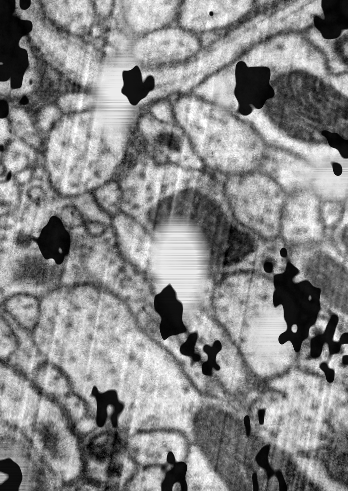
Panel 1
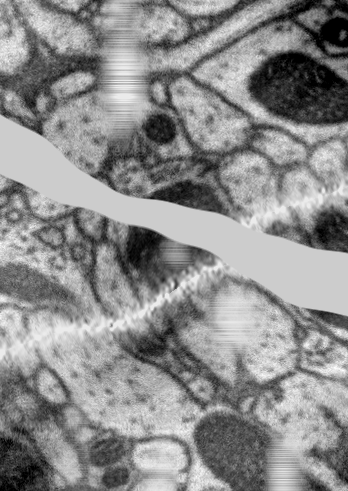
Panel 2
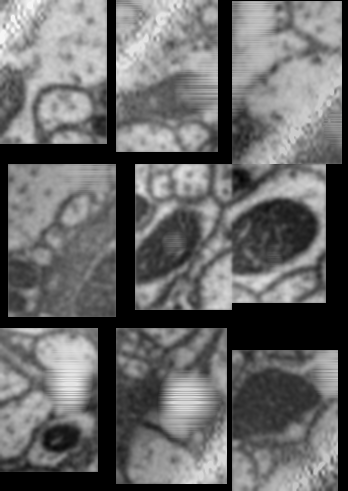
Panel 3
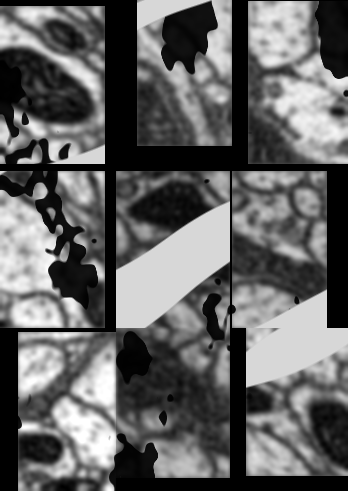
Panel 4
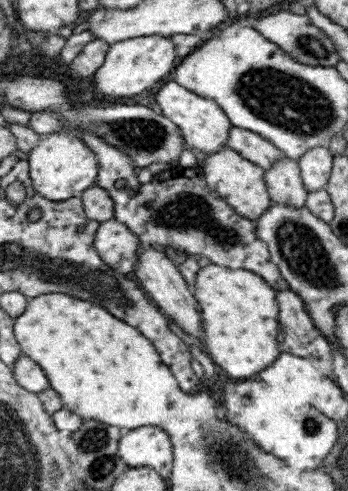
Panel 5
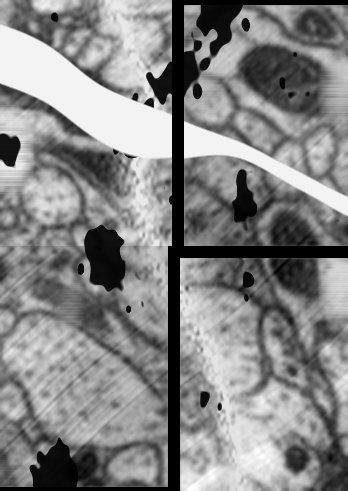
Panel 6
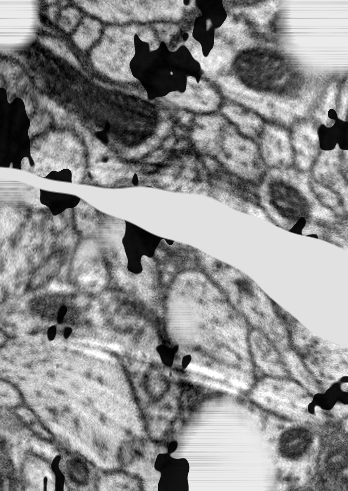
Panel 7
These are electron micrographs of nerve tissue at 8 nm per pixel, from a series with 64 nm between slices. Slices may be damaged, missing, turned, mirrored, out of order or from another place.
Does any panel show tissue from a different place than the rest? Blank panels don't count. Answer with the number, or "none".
none

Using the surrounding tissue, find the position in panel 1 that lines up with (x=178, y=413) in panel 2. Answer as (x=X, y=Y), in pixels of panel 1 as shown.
(x=174, y=401)

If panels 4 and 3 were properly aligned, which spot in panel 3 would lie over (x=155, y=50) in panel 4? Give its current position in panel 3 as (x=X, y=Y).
(x=105, y=218)

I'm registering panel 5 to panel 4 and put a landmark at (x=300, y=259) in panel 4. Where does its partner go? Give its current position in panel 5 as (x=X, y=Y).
(x=96, y=263)

